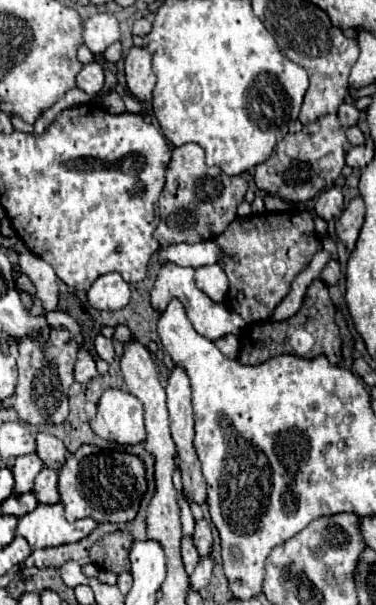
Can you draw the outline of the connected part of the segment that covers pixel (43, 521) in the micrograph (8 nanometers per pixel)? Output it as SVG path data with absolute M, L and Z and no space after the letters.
M61 503L39 505L35 511L23 515L17 523L17 535L25 537L31 549L57 547L65 543L75 543L87 537L97 523L93 519L79 519L69 523Z

